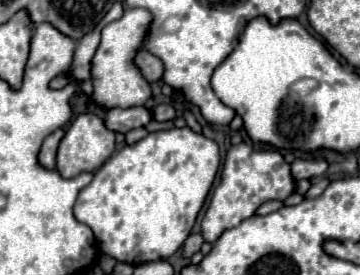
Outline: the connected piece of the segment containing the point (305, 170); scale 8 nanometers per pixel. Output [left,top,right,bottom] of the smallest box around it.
[291,158,329,180]

